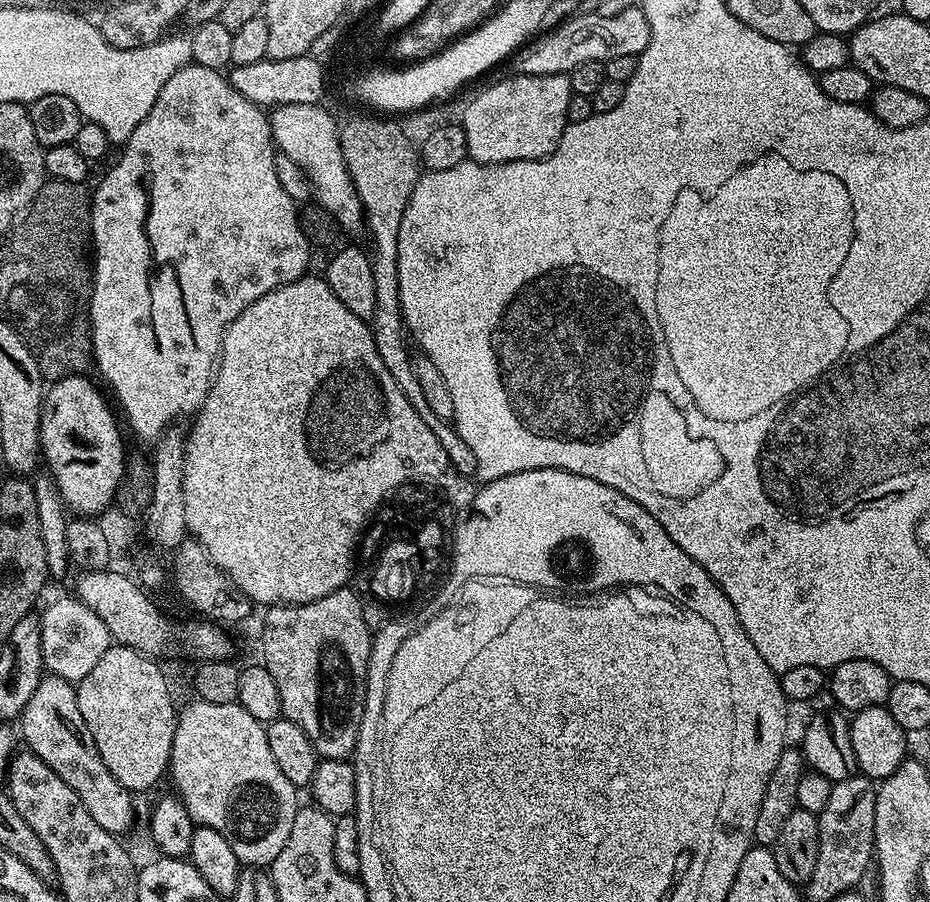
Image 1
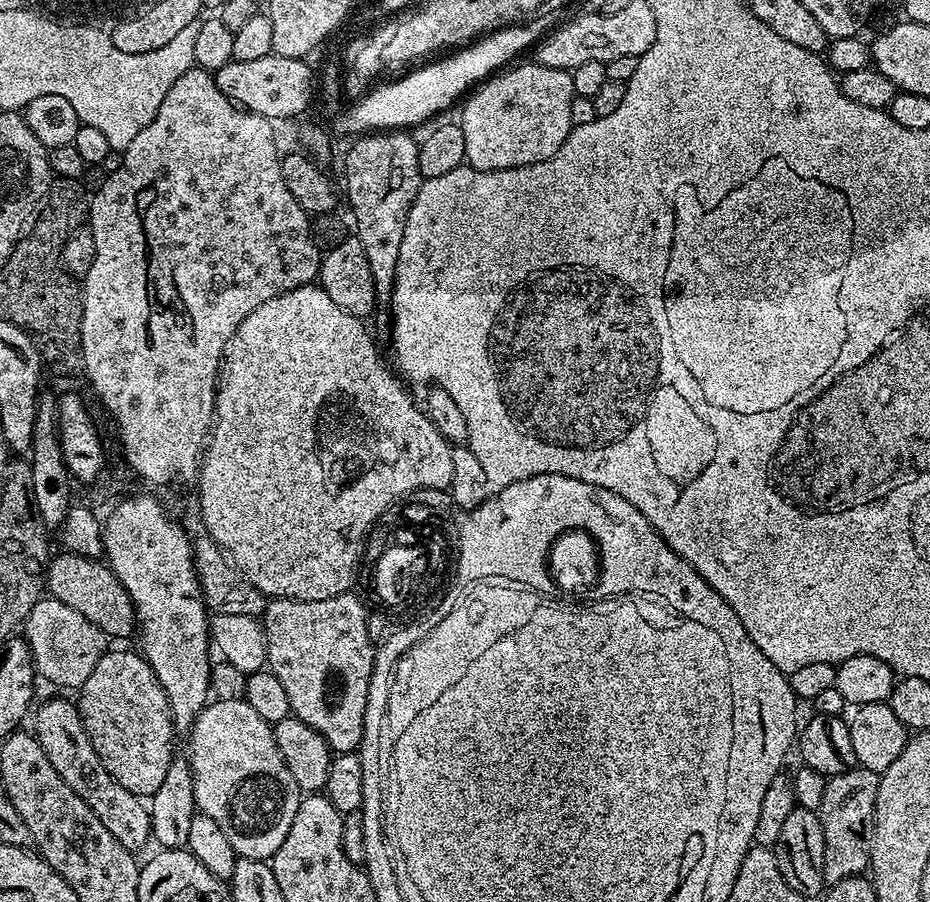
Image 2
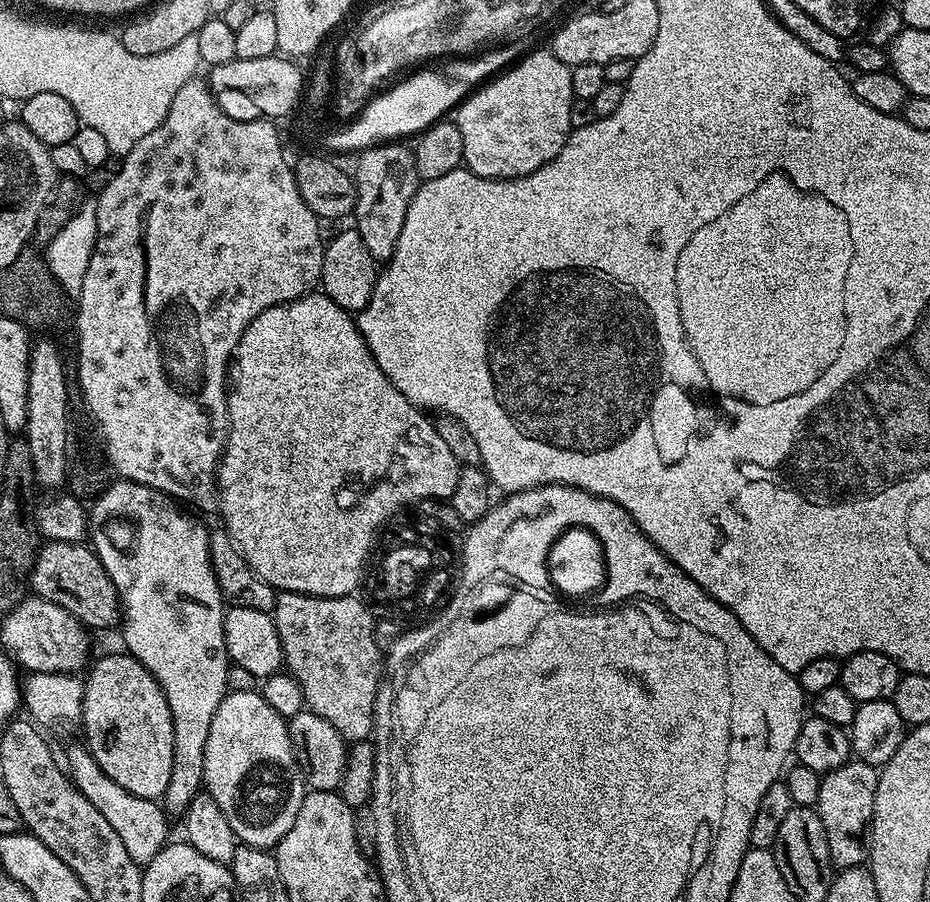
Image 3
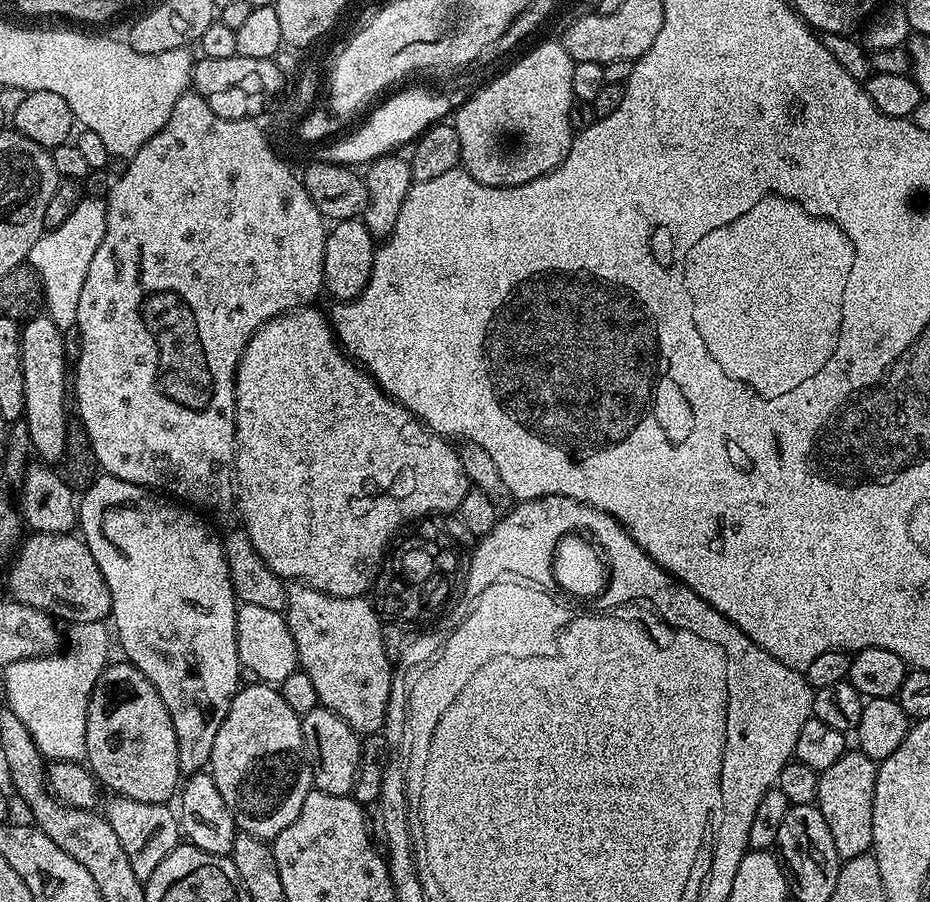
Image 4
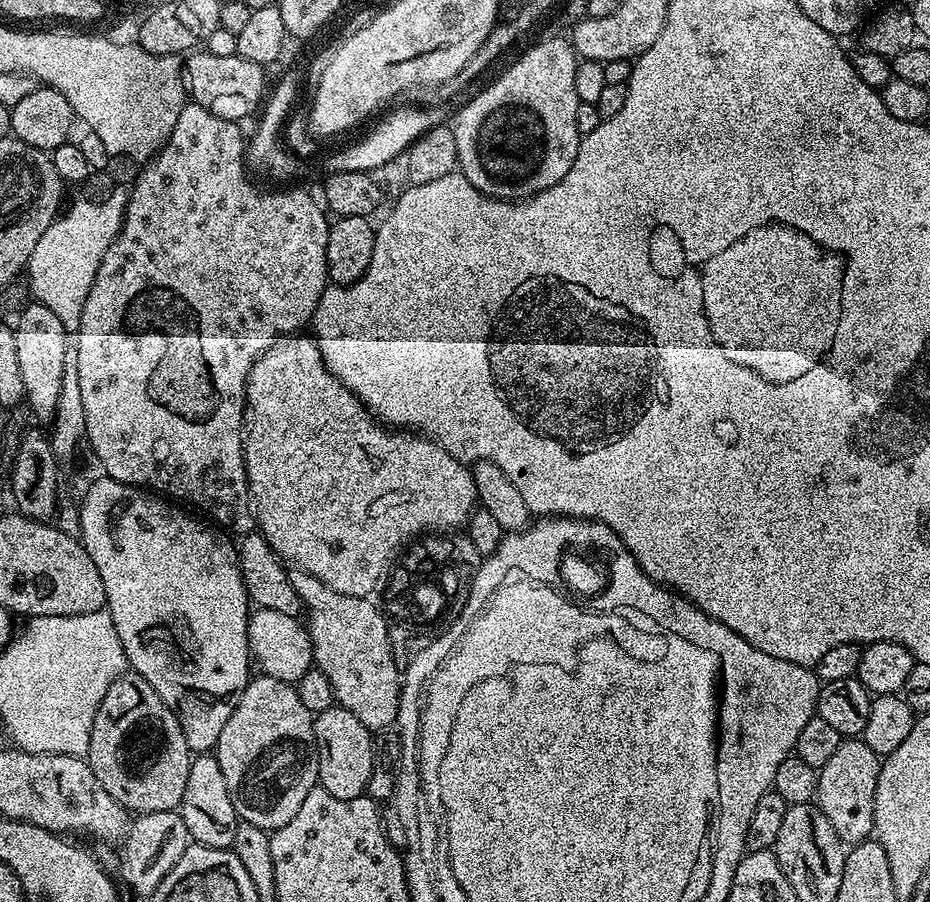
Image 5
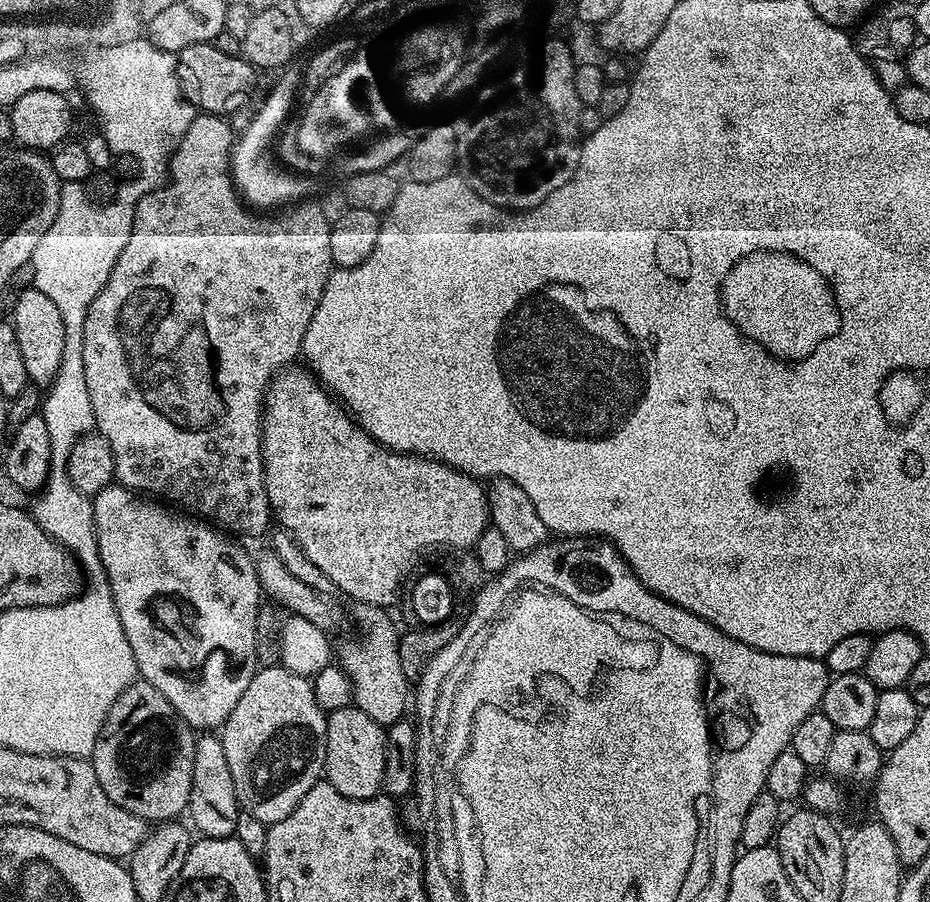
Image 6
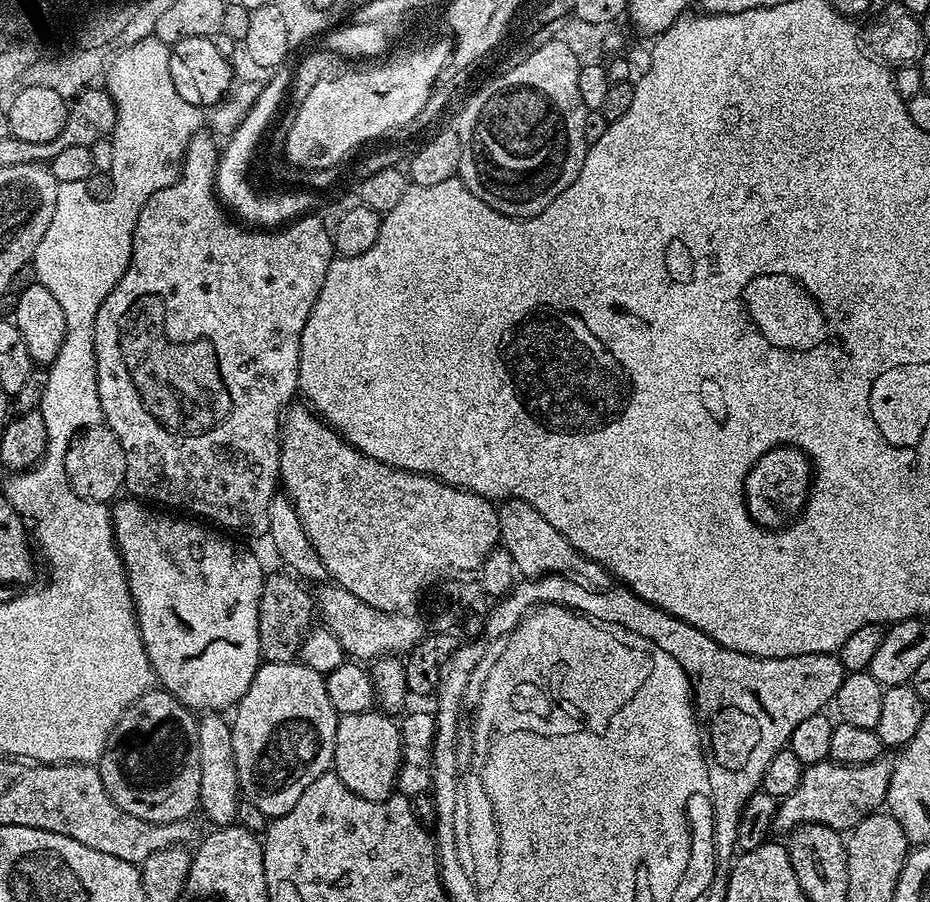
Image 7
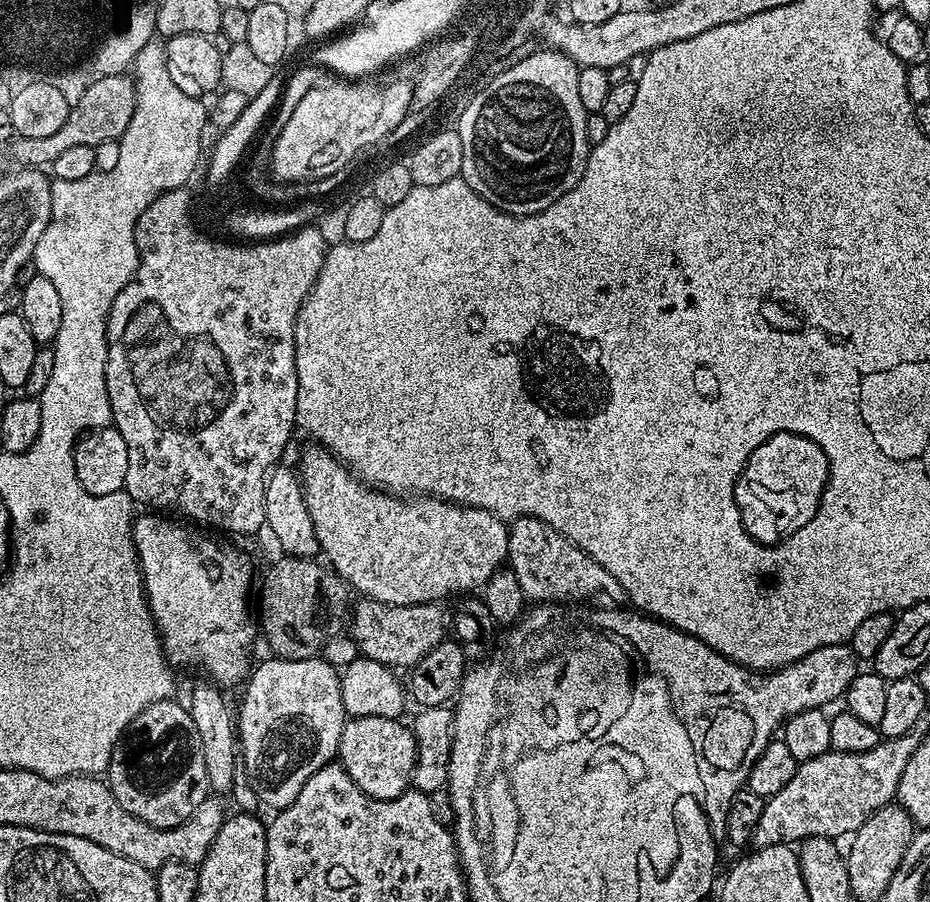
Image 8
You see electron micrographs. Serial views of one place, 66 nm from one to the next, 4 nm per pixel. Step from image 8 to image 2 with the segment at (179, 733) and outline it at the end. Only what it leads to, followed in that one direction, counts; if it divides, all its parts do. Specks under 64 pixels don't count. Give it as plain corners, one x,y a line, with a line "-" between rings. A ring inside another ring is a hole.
105,651
100,657
98,666
94,666
90,678
86,678
86,682
80,685
78,695
80,695
78,707
82,726
90,738
90,746
94,746
110,778
114,778
118,786
126,786
130,794
141,798
151,798
158,790
158,786
162,786
162,782
166,779
166,770
170,770
170,762
174,755
172,711
168,705
164,687
158,682
152,667
139,651

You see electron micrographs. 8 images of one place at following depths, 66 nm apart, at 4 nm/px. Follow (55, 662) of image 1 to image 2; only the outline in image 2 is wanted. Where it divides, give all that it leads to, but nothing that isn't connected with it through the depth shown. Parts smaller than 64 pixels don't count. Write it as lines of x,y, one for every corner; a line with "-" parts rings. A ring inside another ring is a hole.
42,598
36,603
34,610
30,610
26,621
27,628
26,639
37,673
43,679
45,676
50,683
61,684
64,688
79,689
80,685
86,682
86,678
90,678
94,666
98,666
100,657
106,651
105,645
100,645
106,640
101,628
94,626
94,622
82,618
82,614
51,598
-
55,616
57,621
52,620

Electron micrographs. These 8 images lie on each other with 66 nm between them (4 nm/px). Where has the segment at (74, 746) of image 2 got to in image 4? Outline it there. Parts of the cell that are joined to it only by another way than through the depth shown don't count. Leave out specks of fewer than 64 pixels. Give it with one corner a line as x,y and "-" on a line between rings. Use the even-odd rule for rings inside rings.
115,794
107,797
108,805
102,808
102,815
114,828
122,849
129,858
130,867
140,881
146,882
154,870
170,850
181,843
182,833
180,821
175,811
171,812
168,804
151,804
150,802
134,802
134,798
126,798

